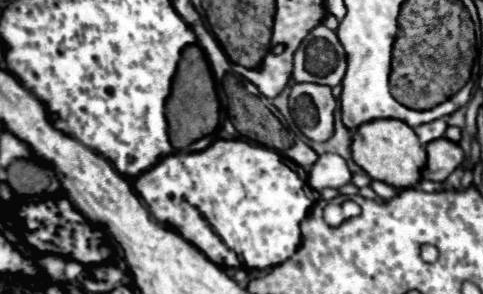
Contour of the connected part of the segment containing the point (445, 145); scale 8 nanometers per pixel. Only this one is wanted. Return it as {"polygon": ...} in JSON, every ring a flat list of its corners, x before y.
{"polygon":[[438,138,426,144,426,154,428,154,428,162,426,162,424,178,434,182,444,182,464,162,462,148,450,142,448,138]]}

